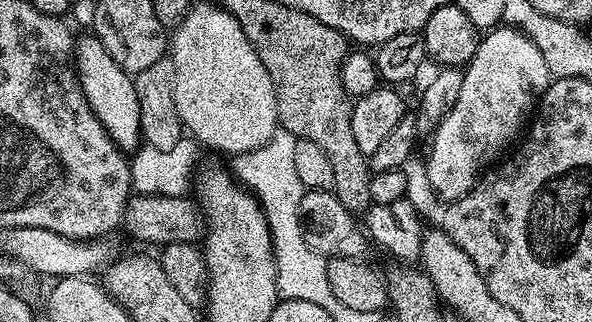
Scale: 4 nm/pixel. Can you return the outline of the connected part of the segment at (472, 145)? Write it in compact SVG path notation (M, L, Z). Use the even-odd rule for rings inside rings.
M495 27L479 40L476 55L464 69L460 99L456 99L456 103L442 116L437 129L433 130L430 154L426 157L426 177L430 180L431 187L443 197L443 202L449 203L463 197L476 184L479 174L507 152L506 145L515 144L514 136L523 132L528 118L535 112L542 92L548 88L551 80L548 64L544 63L540 48L521 30Z

